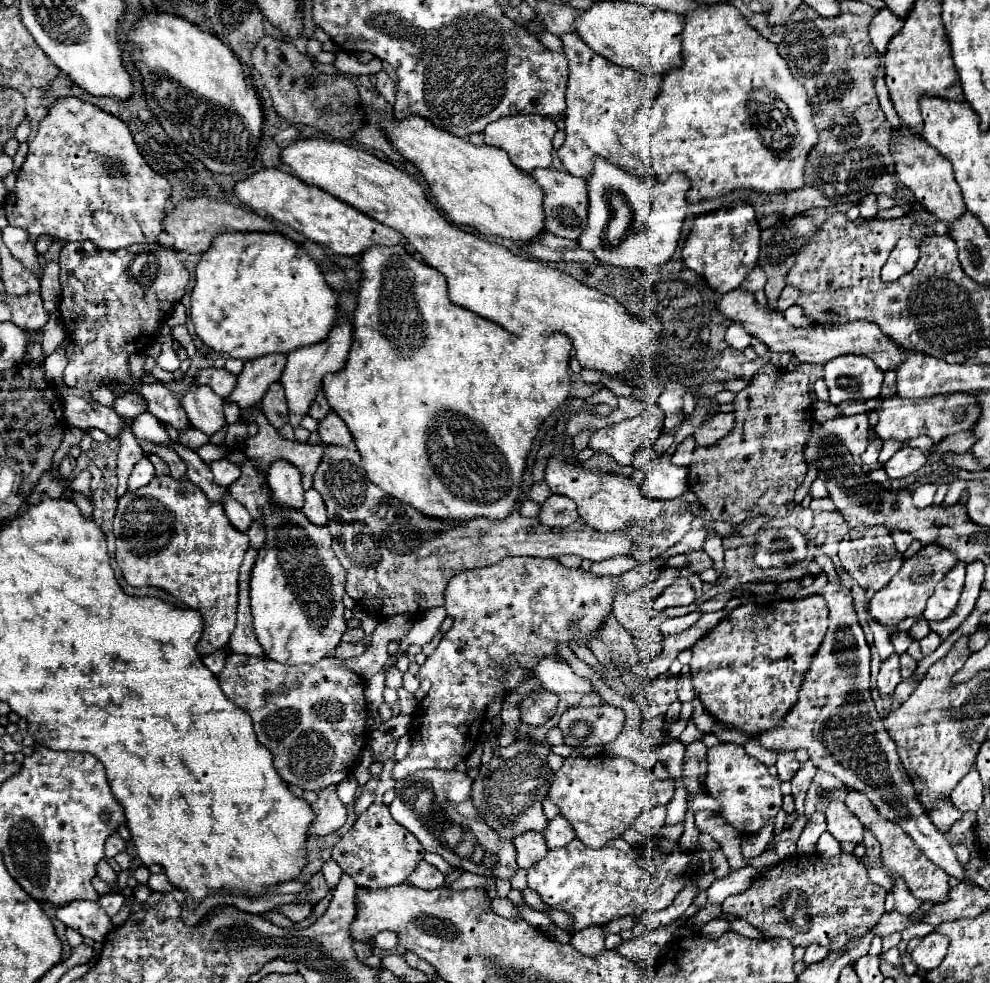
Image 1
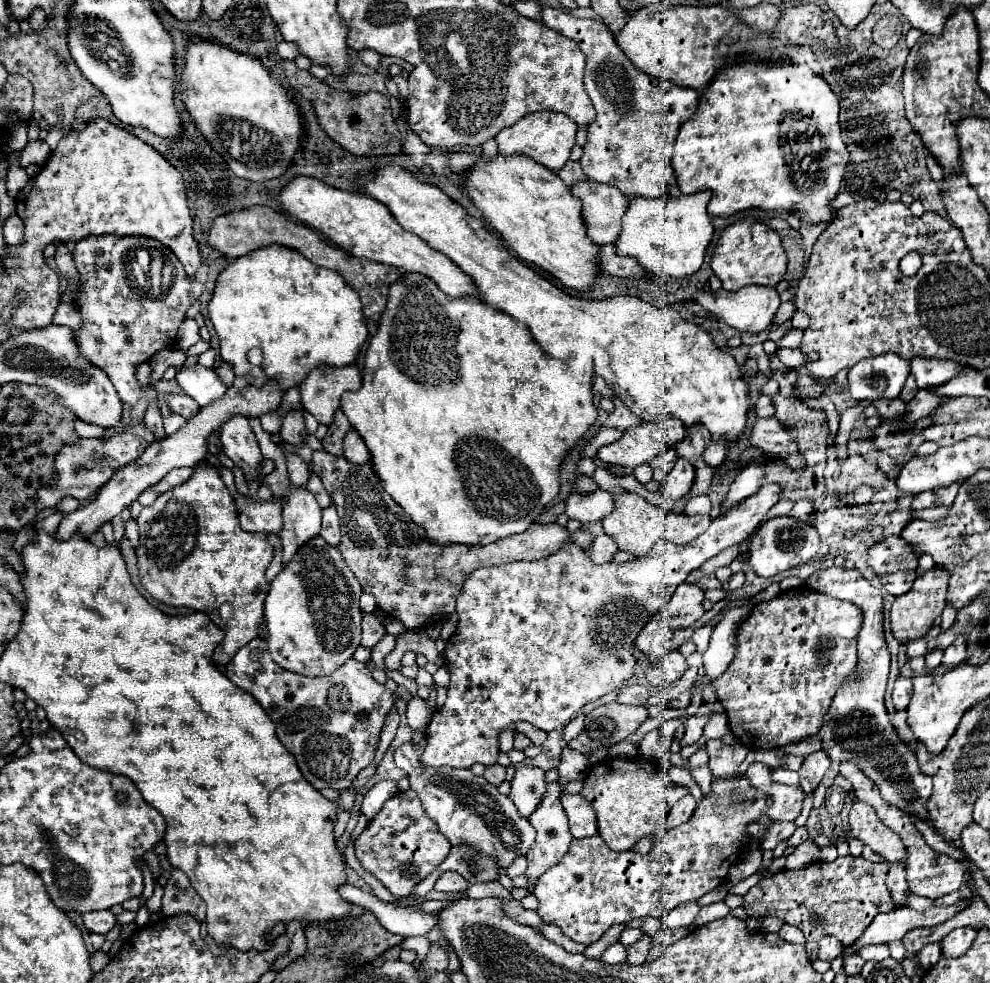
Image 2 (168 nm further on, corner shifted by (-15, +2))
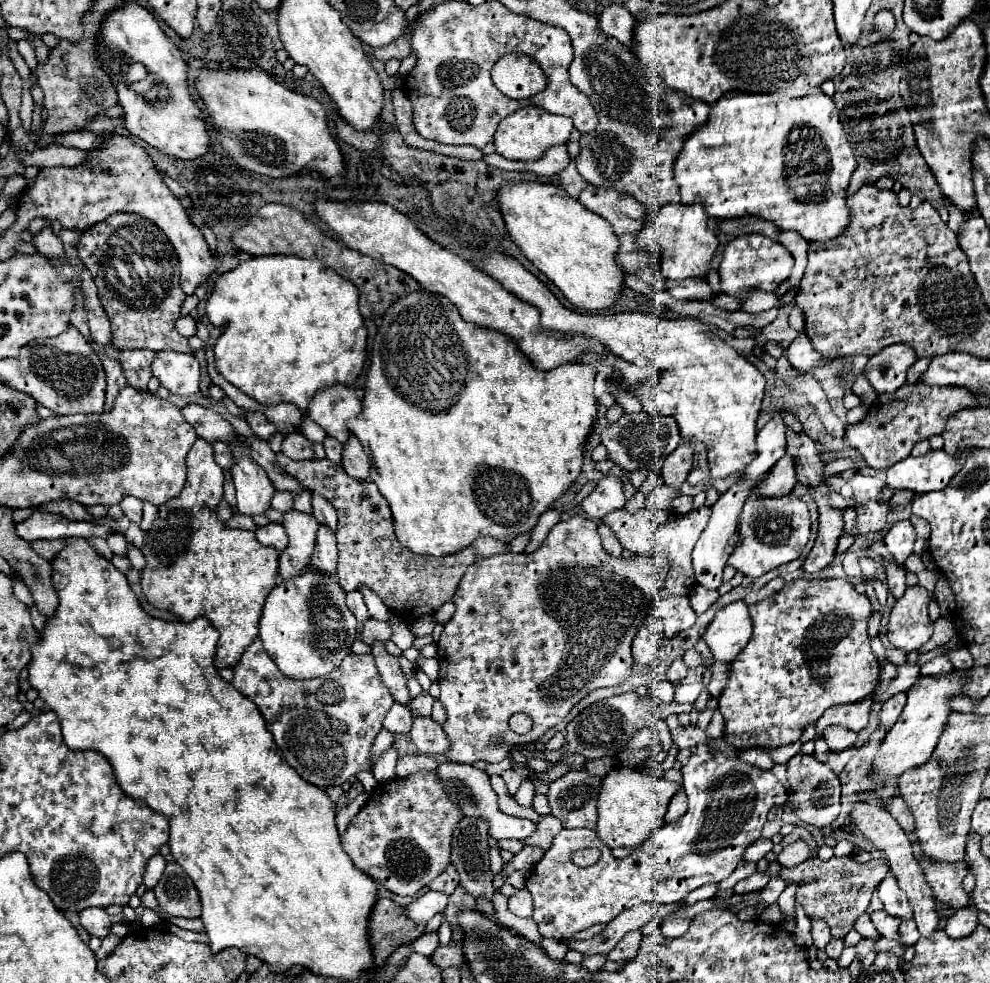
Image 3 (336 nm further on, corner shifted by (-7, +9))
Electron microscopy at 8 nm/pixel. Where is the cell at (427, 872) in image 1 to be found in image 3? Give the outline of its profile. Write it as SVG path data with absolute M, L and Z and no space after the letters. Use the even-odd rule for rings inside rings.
M449 865L445 873L441 873L437 879L433 879L433 881L429 883L429 889L433 889L433 891L443 891L443 893L451 895L457 885L459 885L457 869L455 869L453 865Z

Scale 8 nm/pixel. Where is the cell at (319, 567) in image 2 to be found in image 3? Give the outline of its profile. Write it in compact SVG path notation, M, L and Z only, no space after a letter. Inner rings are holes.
M313 567L289 583L277 585L263 607L259 639L279 671L291 679L315 679L335 671L351 653L355 617L345 605L345 591L335 577L315 573Z

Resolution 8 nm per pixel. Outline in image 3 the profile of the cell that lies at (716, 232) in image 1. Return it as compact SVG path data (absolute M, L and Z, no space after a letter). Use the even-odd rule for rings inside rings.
M741 235L741 237L735 237L725 247L723 261L719 267L721 291L737 297L747 297L751 289L775 291L783 281L789 279L791 269L793 269L793 257L781 243L765 235Z

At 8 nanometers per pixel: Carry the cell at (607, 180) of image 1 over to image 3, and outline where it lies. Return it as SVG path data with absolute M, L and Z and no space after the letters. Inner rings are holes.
M665 205L661 209L649 211L645 227L639 231L637 243L653 253L661 255L661 273L667 279L707 279L709 263L715 257L719 241L715 233L707 227L707 213L703 205Z

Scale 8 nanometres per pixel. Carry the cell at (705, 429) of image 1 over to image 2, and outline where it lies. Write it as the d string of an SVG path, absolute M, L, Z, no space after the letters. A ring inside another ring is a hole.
M775 416L769 418L757 418L749 442L761 450L765 450L771 456L783 456L783 458L791 458L787 460L787 466L799 470L805 466L803 458L799 456L799 448L797 444L791 440L787 428L783 424L779 424L779 420Z

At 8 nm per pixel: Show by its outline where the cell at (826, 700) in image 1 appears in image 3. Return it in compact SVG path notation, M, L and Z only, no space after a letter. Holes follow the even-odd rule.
M863 699L853 705L835 705L823 713L823 717L817 721L817 735L821 737L823 729L829 725L843 725L855 733L865 729L869 721L869 709L871 709L871 699Z

